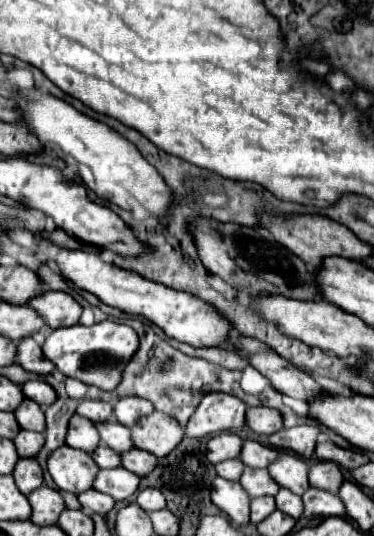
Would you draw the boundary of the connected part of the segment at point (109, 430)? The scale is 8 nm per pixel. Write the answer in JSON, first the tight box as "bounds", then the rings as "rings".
{"bounds":[95,421,133,453],"rings":[[[101,421],[101,423],[95,423],[95,425],[97,425],[101,441],[107,447],[111,447],[113,451],[123,453],[123,451],[133,447],[133,441],[129,437],[129,427],[119,425],[117,421]]]}

